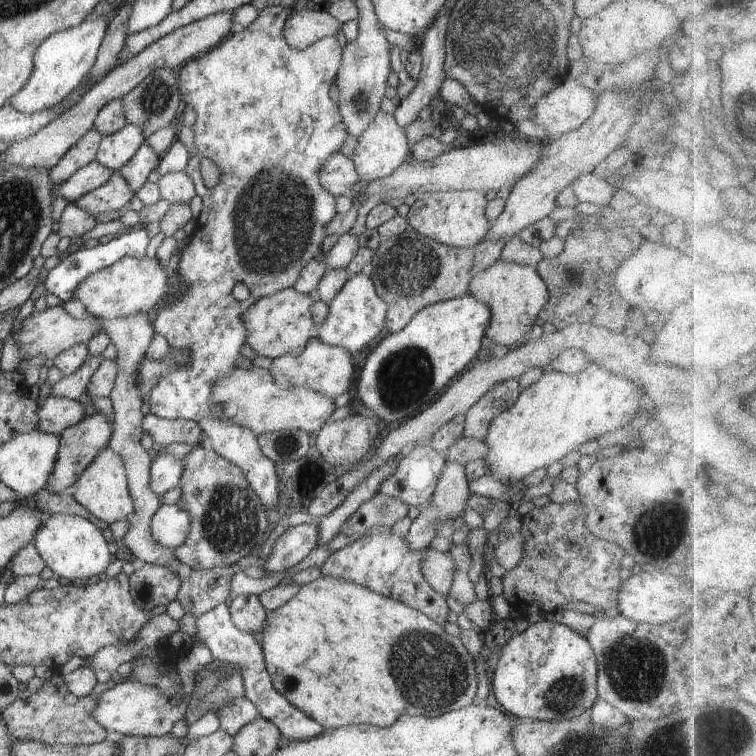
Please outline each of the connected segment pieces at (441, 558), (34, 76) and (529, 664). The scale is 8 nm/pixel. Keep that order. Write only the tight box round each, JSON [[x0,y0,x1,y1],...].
[[422,549,455,594],[10,17,109,113],[491,617,599,722]]

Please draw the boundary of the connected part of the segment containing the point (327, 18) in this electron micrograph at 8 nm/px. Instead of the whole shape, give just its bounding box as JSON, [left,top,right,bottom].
[284,7,342,49]

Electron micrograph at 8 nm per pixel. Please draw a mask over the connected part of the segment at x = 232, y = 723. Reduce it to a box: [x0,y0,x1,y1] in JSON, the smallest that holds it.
[215,696,261,736]

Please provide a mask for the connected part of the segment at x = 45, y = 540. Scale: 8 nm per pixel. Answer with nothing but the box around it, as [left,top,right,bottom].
[33,514,110,582]

